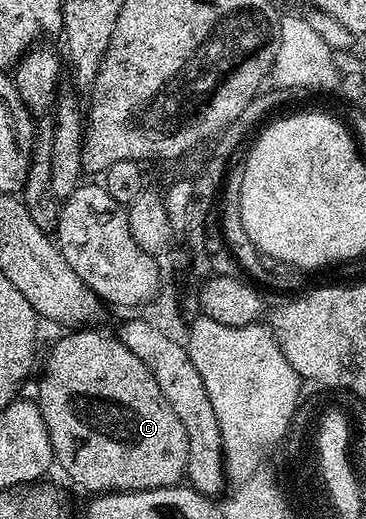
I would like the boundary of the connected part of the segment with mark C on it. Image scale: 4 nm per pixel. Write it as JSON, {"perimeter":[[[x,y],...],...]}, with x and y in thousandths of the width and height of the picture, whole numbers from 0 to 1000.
{"perimeter":[[[189,636],[148,667],[123,694],[123,719],[101,740],[96,775],[117,798],[128,836],[139,844],[153,900],[169,902],[243,952],[290,948],[377,948],[492,934],[508,923],[511,829],[456,782],[456,767],[434,751],[434,736],[347,674],[317,645],[284,647],[276,636]]]}

